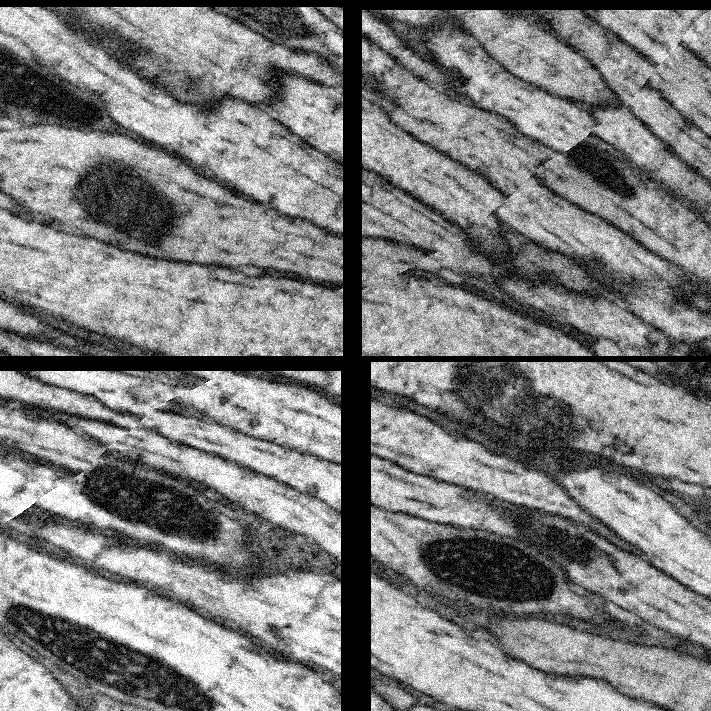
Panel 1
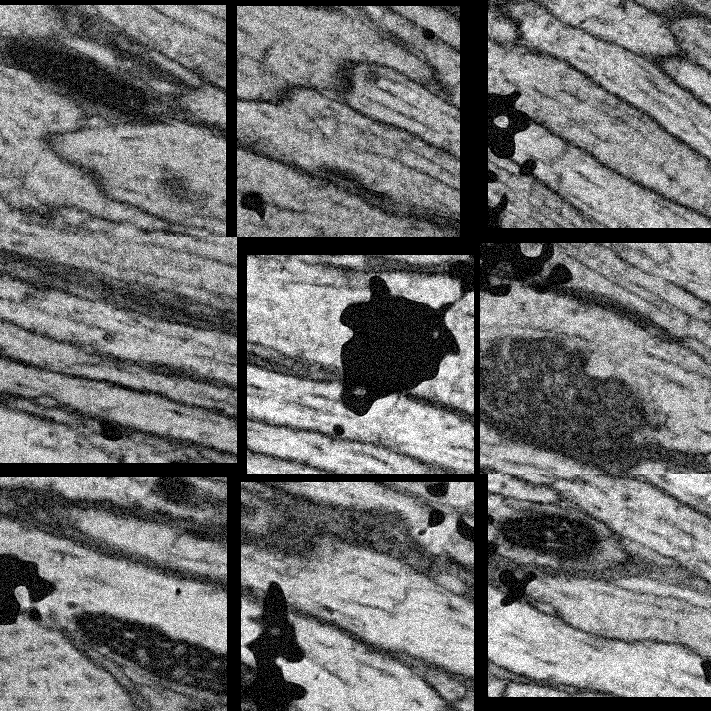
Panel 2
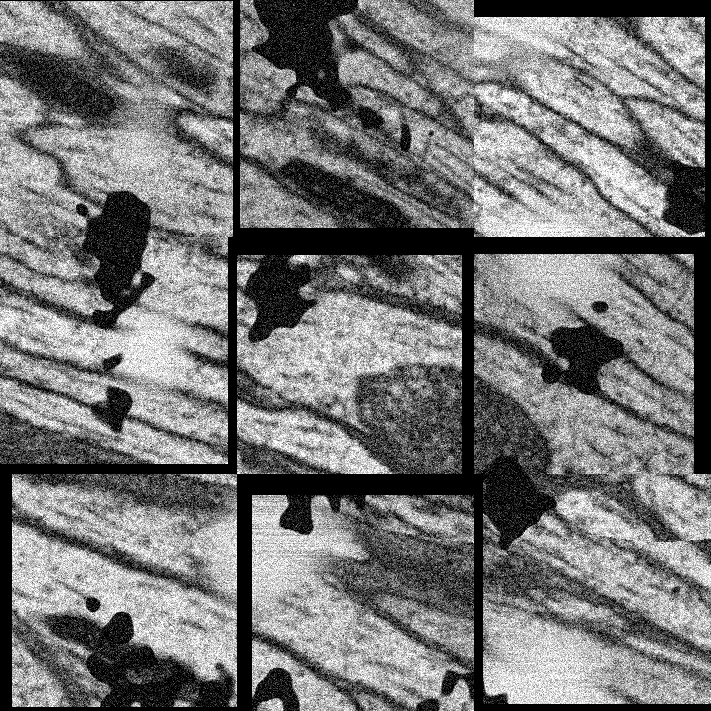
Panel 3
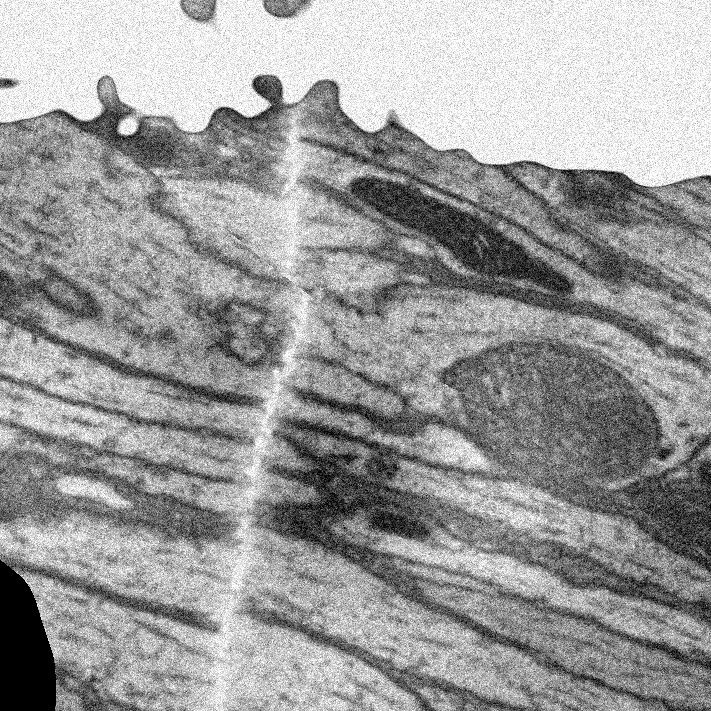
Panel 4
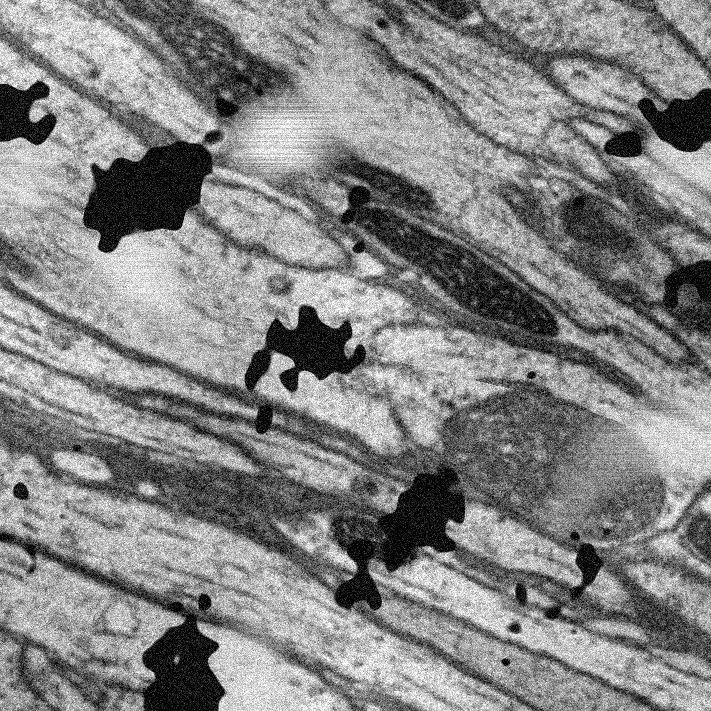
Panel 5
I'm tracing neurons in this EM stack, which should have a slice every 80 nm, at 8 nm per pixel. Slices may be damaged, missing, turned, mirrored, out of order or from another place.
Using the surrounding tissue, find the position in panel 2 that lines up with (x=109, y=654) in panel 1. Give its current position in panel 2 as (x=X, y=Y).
(x=183, y=653)

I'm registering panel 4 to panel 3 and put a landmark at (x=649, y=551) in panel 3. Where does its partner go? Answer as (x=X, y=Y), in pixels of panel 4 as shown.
(x=700, y=540)

